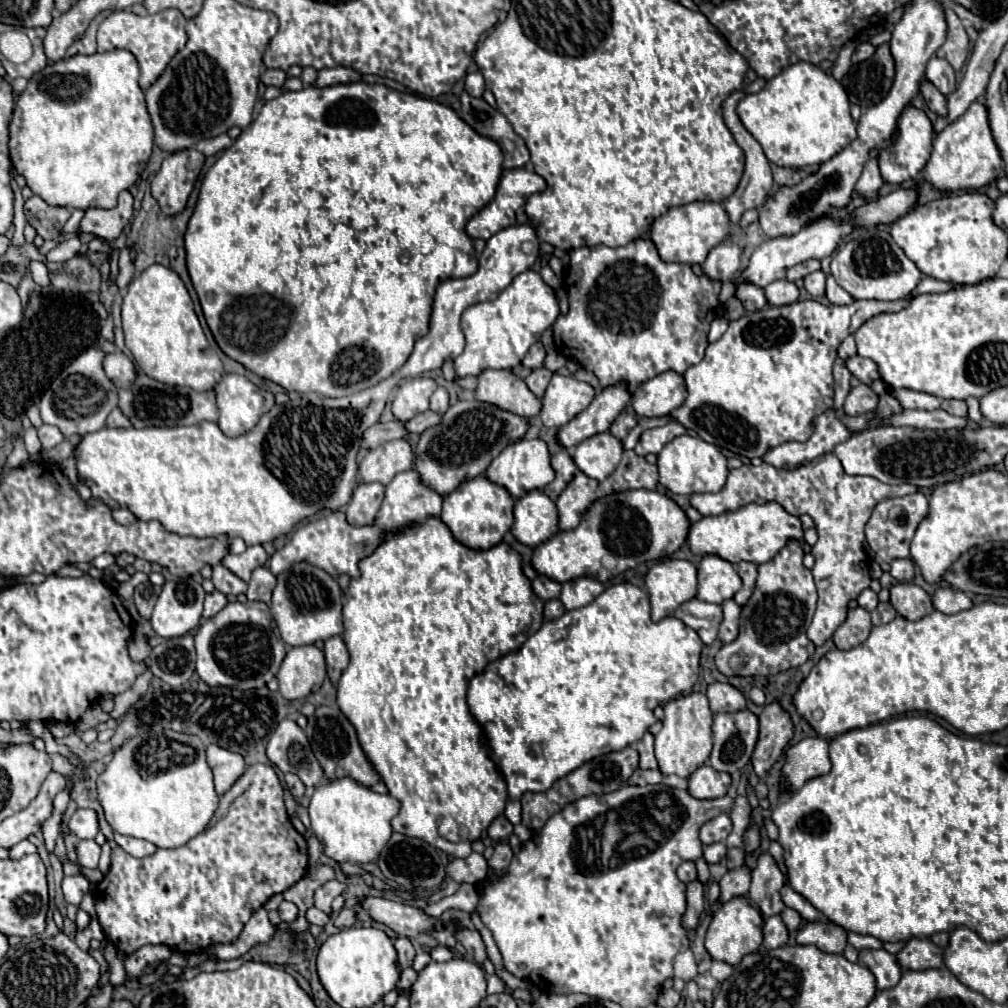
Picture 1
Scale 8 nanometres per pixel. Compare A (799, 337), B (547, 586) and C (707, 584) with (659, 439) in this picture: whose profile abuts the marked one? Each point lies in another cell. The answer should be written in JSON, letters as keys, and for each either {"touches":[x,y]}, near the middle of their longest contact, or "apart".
{"A":{"touches":[680,423]},"B":"apart","C":"apart"}

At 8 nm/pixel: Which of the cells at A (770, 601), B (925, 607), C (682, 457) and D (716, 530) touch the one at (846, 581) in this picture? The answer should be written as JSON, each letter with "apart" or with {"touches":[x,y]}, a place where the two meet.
{"A":{"touches":[814,610]},"B":"apart","C":{"touches":[714,491]},"D":{"touches":[755,503]}}

